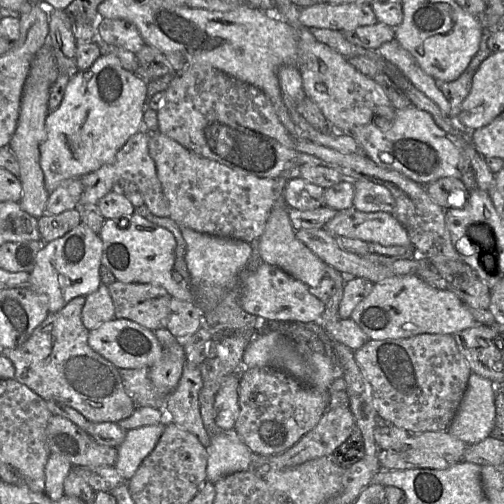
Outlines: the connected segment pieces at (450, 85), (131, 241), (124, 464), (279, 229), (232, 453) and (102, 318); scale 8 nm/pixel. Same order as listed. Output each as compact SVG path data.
M483 29L483 34L477 53L472 58L464 72L456 80L451 82L436 80L435 82L438 89L444 94L450 103L451 110L449 117L453 120L456 120L460 112L461 105L471 90L472 80L475 73L477 72L482 62L492 54L487 46L491 31L493 30Z
M137 213L121 218L128 219L128 225L125 228L118 225L119 218L104 221L99 234L103 242L102 265L109 269L120 282L159 285L174 298L195 302L190 285L186 281L185 283L176 282L171 275L176 249L176 239L173 233Z
M162 423L131 429L126 432L124 441L117 447L117 460L114 465L119 474L129 481L144 459L153 451L165 425Z
M289 169L288 172L276 178L276 199L267 220L265 230L259 238L260 254L264 262L283 269L309 287L315 287L326 276L327 265L296 237L295 229L291 224L288 214L290 207L285 201L285 187L287 181L296 174L298 174L298 169Z
M231 432L212 434L207 452L207 481L213 484L228 474L251 467L251 450Z
M101 284L95 292L86 296L81 313L82 323L91 331L114 318L114 305L108 286Z

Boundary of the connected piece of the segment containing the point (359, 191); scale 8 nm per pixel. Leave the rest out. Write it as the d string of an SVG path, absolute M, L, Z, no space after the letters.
M354 180L355 194L353 207L361 212L393 213L395 199L383 185L368 181Z

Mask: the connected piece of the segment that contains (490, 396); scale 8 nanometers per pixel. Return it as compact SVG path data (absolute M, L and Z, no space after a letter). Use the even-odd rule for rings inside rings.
M471 373L447 432L467 445L479 443L489 437L495 425L496 387L491 380Z

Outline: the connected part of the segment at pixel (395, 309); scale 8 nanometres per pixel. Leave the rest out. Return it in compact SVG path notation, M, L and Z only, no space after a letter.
M416 274L393 276L375 283L371 293L355 307L350 318L358 324L371 340L409 338L424 333L455 335L477 325L470 308L452 291L437 289L423 281Z

